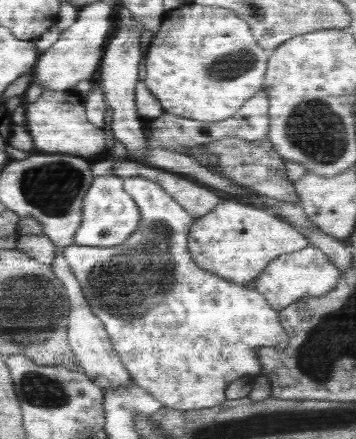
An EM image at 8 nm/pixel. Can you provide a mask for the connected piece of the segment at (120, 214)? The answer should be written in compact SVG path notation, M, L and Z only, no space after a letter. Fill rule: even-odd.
M96 176L82 200L82 222L74 236L81 246L114 247L128 239L141 222L136 202L124 191L121 176Z

